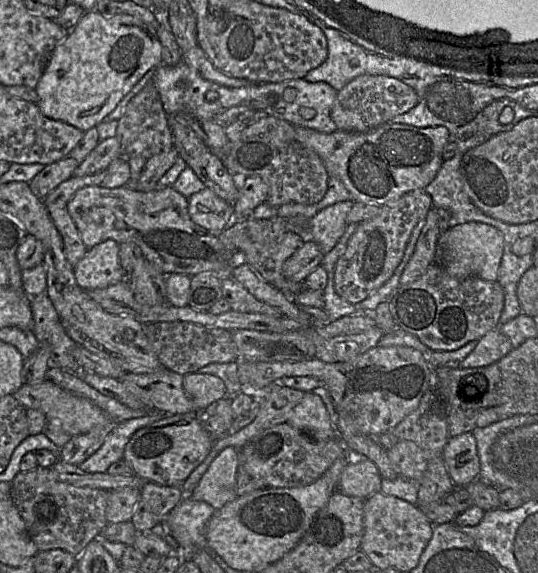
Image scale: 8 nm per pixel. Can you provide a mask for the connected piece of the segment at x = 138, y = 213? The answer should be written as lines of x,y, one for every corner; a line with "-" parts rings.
89,185
76,191
66,207
87,250
108,239
118,244
134,242
139,246
143,256
163,274
180,273
194,276
209,271
221,279
223,276
231,275
231,268
238,261
238,253
226,249
219,241
217,233
211,233
191,220
188,213
188,198
172,186
141,192
126,185
117,188

